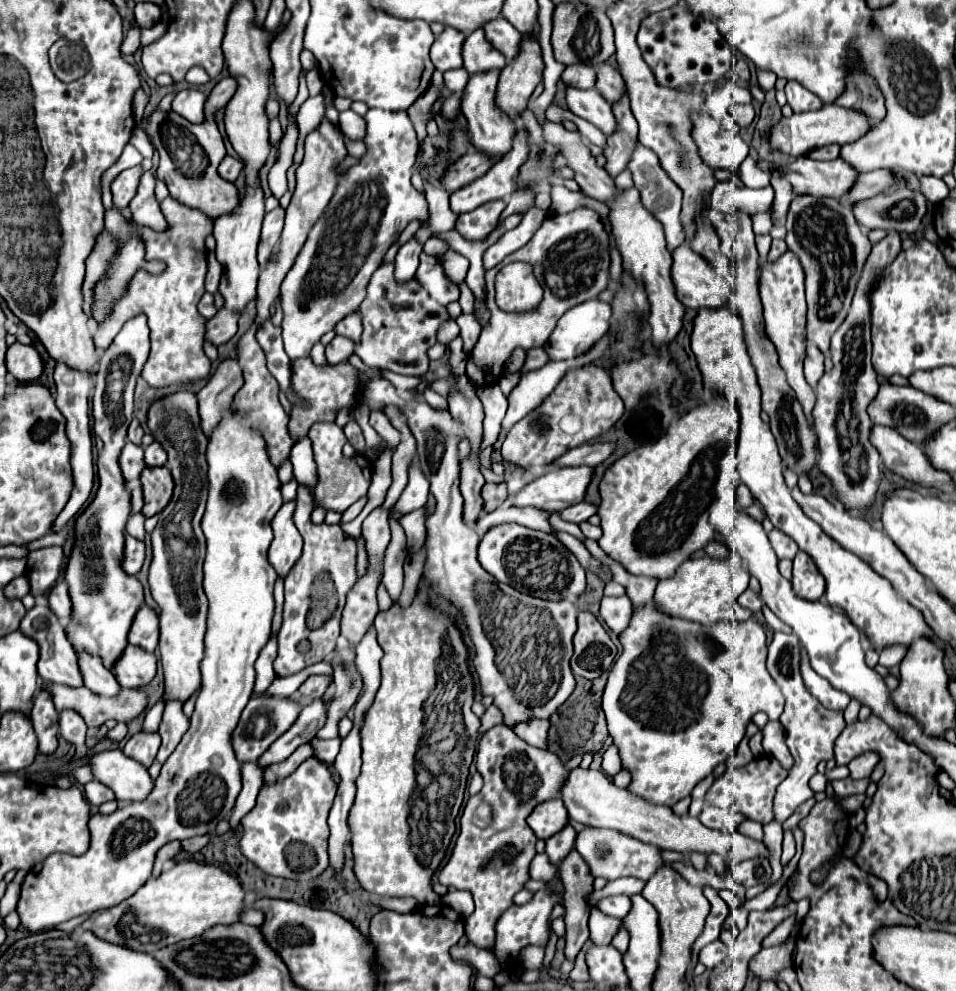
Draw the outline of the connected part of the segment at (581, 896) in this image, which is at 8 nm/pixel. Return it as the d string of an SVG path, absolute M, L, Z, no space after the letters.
M573 848L565 860L561 860L559 876L565 888L565 928L567 928L567 946L565 956L575 958L585 940L589 938L589 904L587 894L593 890L593 876L581 854Z

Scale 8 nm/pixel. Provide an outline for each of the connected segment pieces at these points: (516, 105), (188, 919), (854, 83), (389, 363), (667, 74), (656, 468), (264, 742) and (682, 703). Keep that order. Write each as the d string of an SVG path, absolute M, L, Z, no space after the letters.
M539 30L533 32L533 40L521 38L521 52L501 70L497 86L497 106L511 118L517 118L543 80L545 62L539 46Z
M187 860L165 870L159 878L149 878L129 900L115 908L93 912L81 930L91 930L107 942L129 946L137 952L155 954L177 940L201 936L201 932L217 924L241 922L245 900L247 890L235 876L215 864Z
M863 72L857 76L849 76L847 90L839 96L835 104L845 106L845 108L857 108L865 112L873 120L873 124L881 122L885 116L885 104L883 104L883 96L879 88Z
M383 262L373 274L367 298L359 306L363 318L363 334L355 354L373 368L387 368L397 374L423 376L429 366L427 350L437 342L437 330L443 322L451 320L445 306L437 304L417 280L407 280L407 284L397 284L393 276L393 262Z
M677 4L669 10L655 12L641 22L637 34L643 60L653 70L657 84L667 88L685 88L707 82L717 82L727 76L735 64L733 46L717 32L717 26L709 20L701 20L685 4Z
M715 394L709 404L681 416L663 438L649 446L635 448L627 456L619 458L603 476L599 486L601 506L597 516L601 518L603 536L599 546L603 552L621 564L629 574L667 580L677 574L677 568L689 560L697 550L703 550L717 532L709 522L709 510L725 490L733 490L739 482L737 474L737 436L739 436L739 412L733 400L723 394Z
M255 698L249 700L249 704L245 706L245 712L241 714L241 720L237 724L237 728L233 730L233 750L237 760L243 762L255 762L283 732L289 730L289 726L297 720L301 712L301 704L297 704L297 700L293 698Z
M647 604L643 610L633 612L633 618L629 622L629 626L619 634L619 642L623 646L621 656L613 662L609 678L607 678L607 686L605 686L605 694L603 694L603 712L607 716L607 724L609 724L609 734L613 736L613 742L619 746L619 754L623 760L623 766L627 766L633 772L633 782L629 784L629 790L643 796L645 800L653 802L653 804L665 804L665 806L675 806L681 798L689 796L691 790L699 784L699 780L703 780L705 776L709 776L717 764L729 760L729 756L737 750L737 746L741 744L747 724L751 722L751 718L756 713L766 712L769 720L779 720L784 710L785 698L777 686L775 680L769 676L767 668L765 668L765 660L767 660L767 642L765 642L765 632L761 628L761 624L757 624L755 620L747 620L747 622L717 622L713 626L703 626L697 622L689 622L689 620L679 620L679 618L669 618L661 612L657 612L657 608L653 604Z

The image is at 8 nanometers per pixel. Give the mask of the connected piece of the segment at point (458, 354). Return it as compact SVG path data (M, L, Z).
M455 338L449 344L449 362L447 362L451 376L465 374L465 360L467 360L467 354L463 352L463 340L462 338Z

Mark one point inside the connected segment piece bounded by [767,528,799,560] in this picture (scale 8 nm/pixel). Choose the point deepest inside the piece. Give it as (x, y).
(785, 547)

